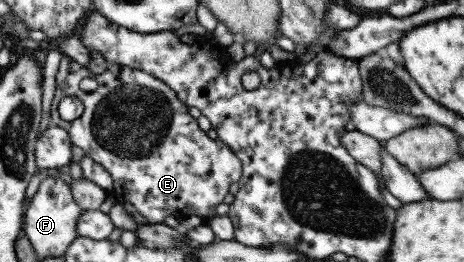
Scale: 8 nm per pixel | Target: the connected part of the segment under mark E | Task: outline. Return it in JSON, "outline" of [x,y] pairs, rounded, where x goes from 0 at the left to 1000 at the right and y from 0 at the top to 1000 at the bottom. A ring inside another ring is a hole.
{"outline":[[[136,214],[121,286],[121,344],[110,397],[110,469],[136,489],[155,550],[170,557],[183,588],[216,626],[239,668],[246,718],[274,740],[248,740],[252,775],[280,771],[317,840],[317,855],[351,851],[360,824],[390,840],[403,824],[431,824],[442,851],[463,817],[463,794],[481,771],[494,710],[513,695],[522,668],[522,618],[494,553],[472,531],[455,531],[427,481],[375,344],[351,309],[304,267],[244,240],[220,282],[198,282],[157,221]],[[138,366],[170,374],[181,424],[157,466],[140,466],[123,427],[123,393]]]}

